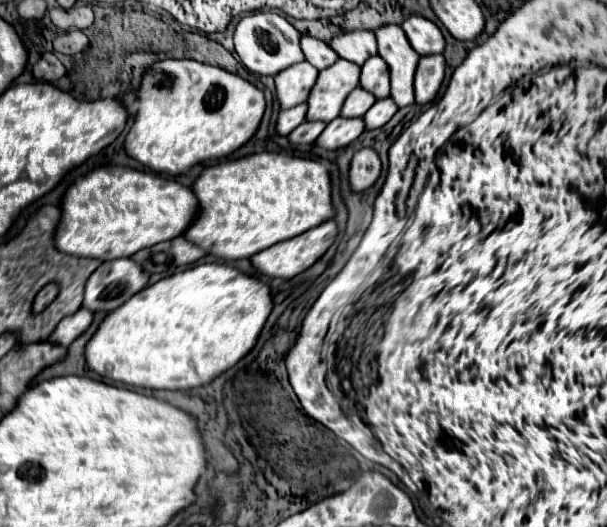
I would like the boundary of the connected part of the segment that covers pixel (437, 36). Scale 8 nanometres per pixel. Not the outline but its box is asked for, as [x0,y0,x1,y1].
[401,17,445,55]

